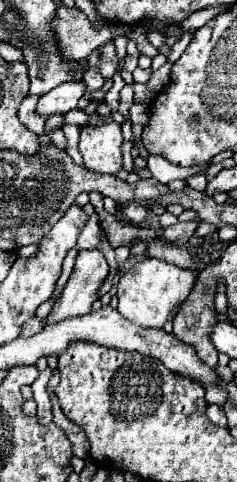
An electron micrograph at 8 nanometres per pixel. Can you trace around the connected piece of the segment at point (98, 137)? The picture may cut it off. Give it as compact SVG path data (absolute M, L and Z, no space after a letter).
M111 121L105 125L89 125L81 129L79 153L91 171L117 175L121 171L121 125Z

